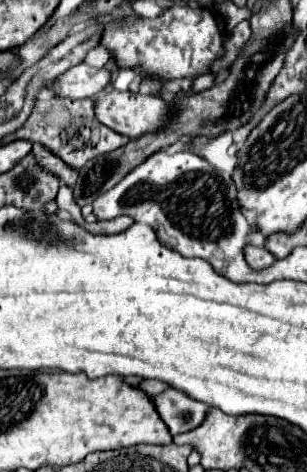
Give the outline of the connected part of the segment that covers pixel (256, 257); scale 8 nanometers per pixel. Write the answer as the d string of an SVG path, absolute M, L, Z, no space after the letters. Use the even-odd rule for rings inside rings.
M247 245L245 247L245 261L249 263L251 269L265 269L265 267L271 267L275 263L275 257L265 247Z

